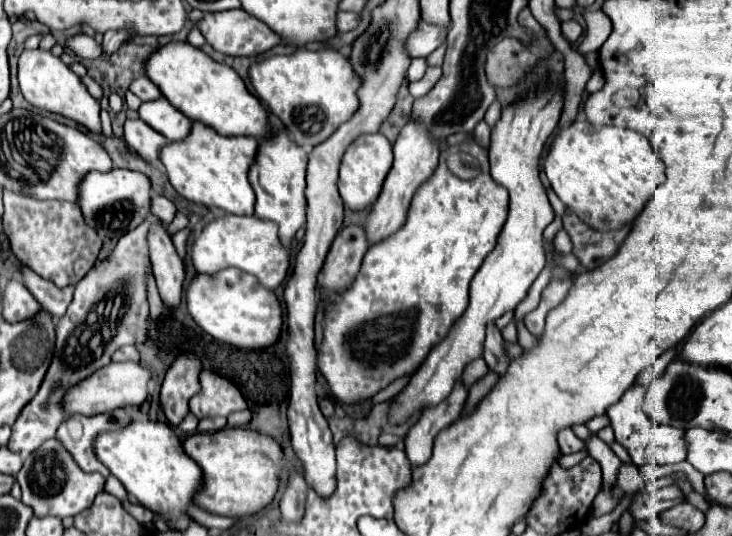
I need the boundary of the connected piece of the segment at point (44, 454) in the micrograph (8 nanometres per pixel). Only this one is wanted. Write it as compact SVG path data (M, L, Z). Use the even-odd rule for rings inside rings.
M49 439L25 459L23 469L19 471L21 501L33 509L35 517L73 517L79 511L87 509L95 495L105 489L105 479L101 473L85 473L77 467L71 455L61 447L57 439Z

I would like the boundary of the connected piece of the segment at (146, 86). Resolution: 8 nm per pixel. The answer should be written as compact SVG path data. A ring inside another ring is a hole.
M141 77L141 79L135 79L131 83L131 91L141 99L141 101L155 101L155 99L161 99L163 93L159 91L159 87L147 79L147 77Z

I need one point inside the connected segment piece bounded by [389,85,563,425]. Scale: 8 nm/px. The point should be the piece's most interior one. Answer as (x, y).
(517, 140)

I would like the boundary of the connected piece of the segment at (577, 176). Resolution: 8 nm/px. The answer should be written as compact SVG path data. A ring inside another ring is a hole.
M591 123L581 129L561 129L551 143L543 171L565 207L601 231L619 229L633 221L665 179L663 161L645 135Z

